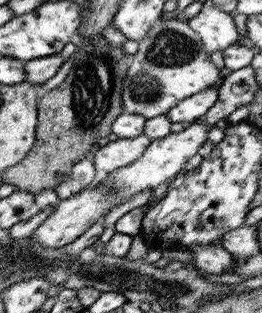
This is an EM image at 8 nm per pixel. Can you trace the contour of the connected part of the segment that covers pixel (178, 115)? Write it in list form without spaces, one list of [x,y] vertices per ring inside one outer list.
[[[218,86],[206,88],[203,92],[182,100],[166,115],[172,123],[197,121],[217,102],[218,94]]]

